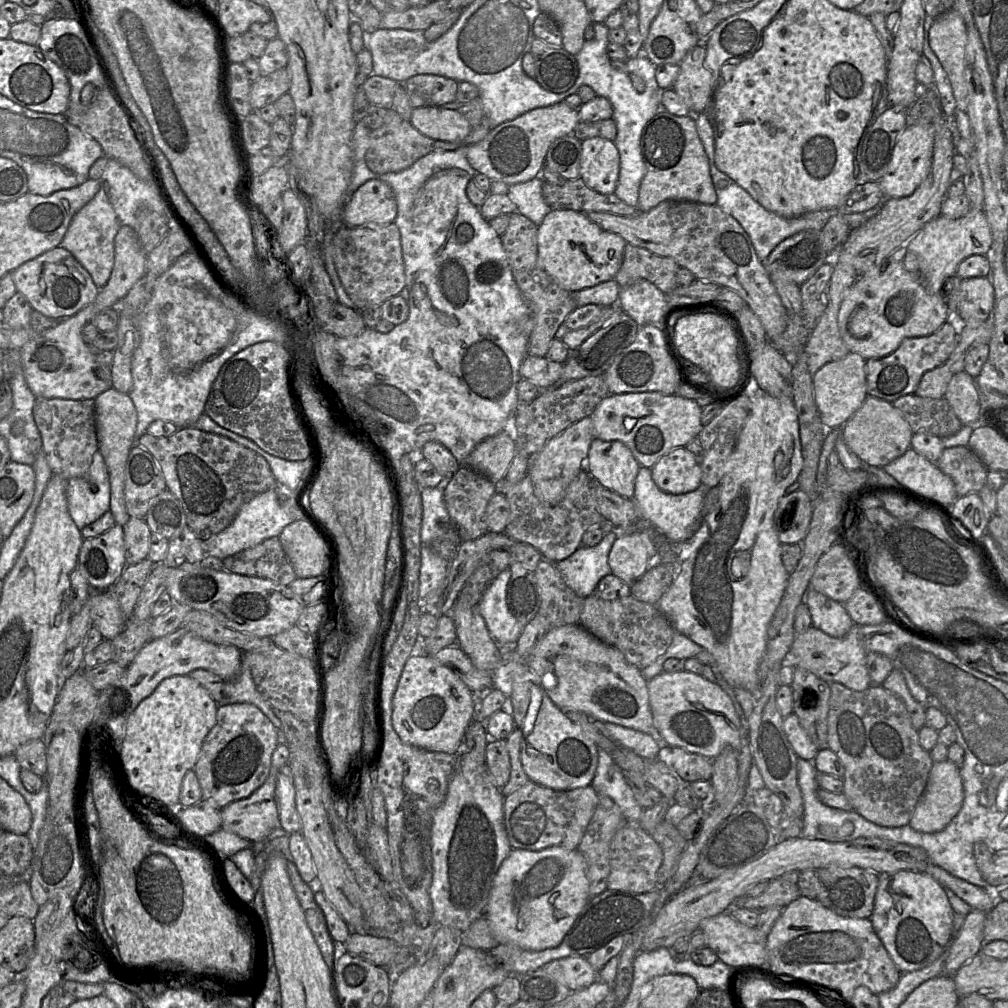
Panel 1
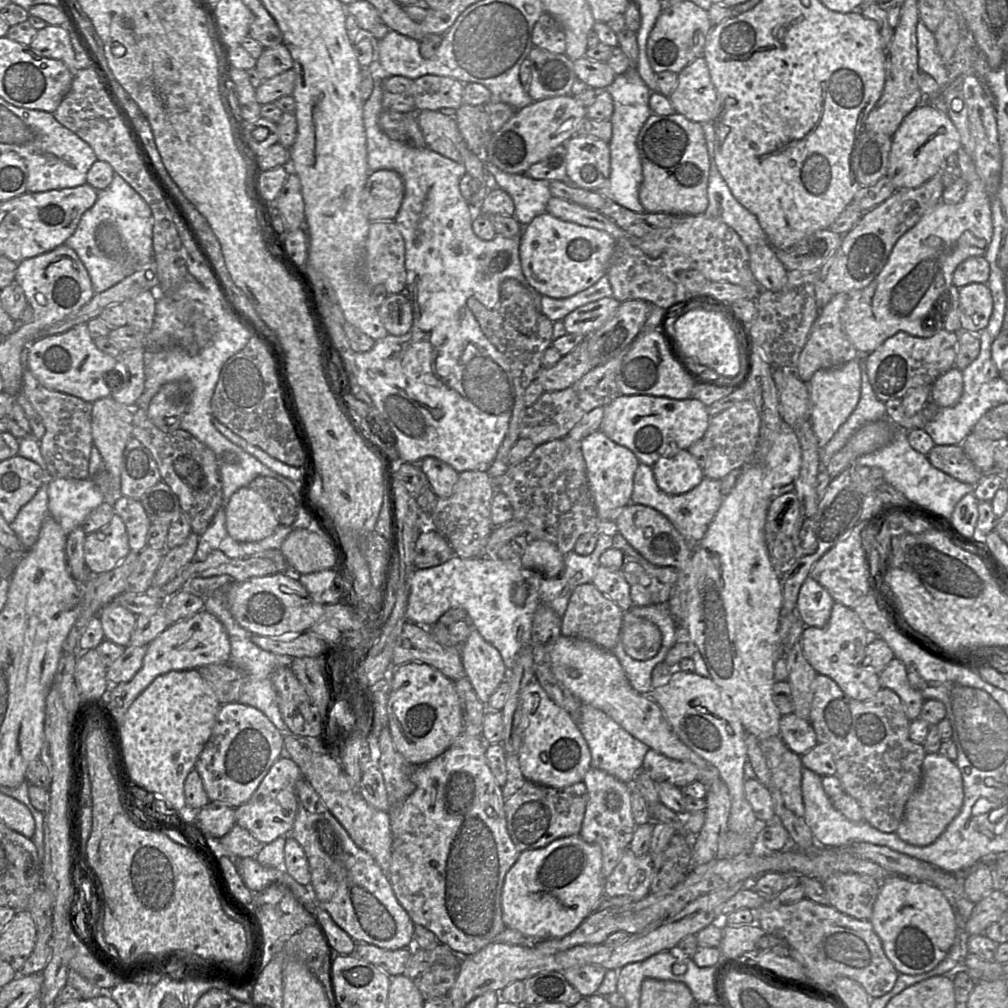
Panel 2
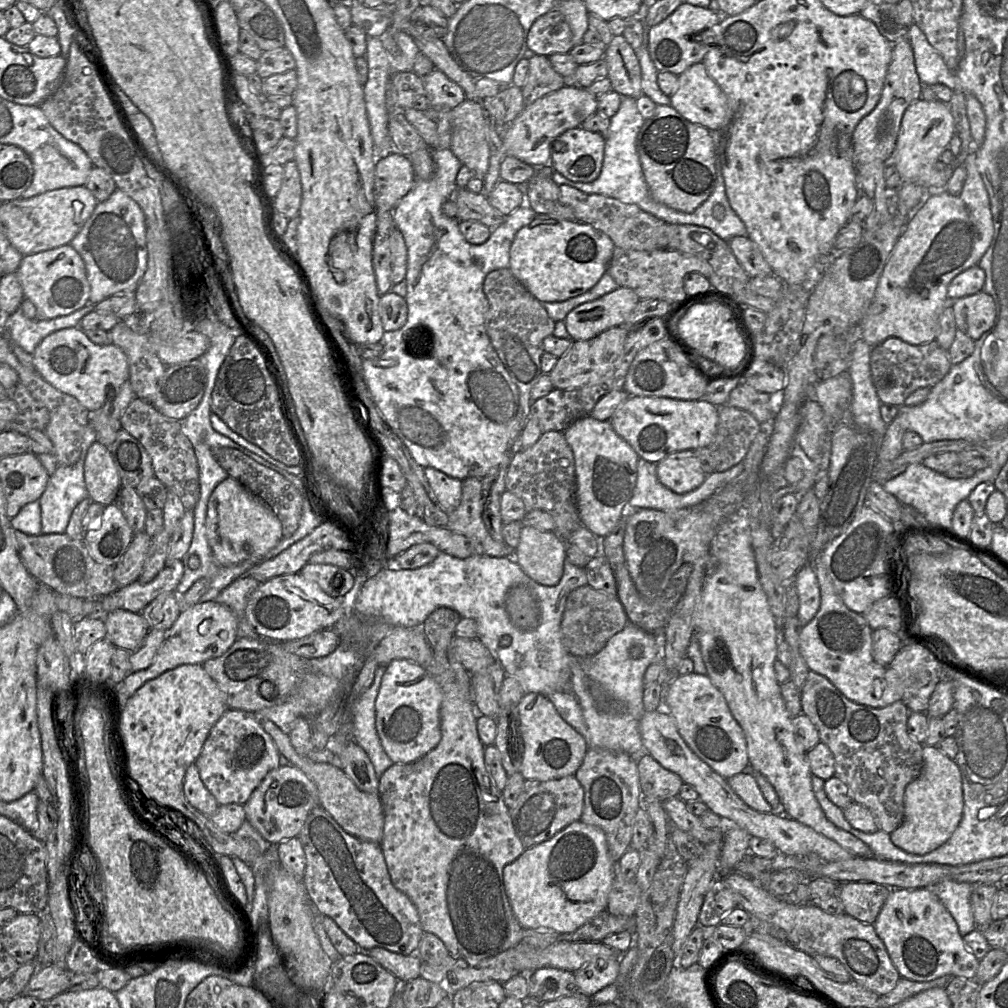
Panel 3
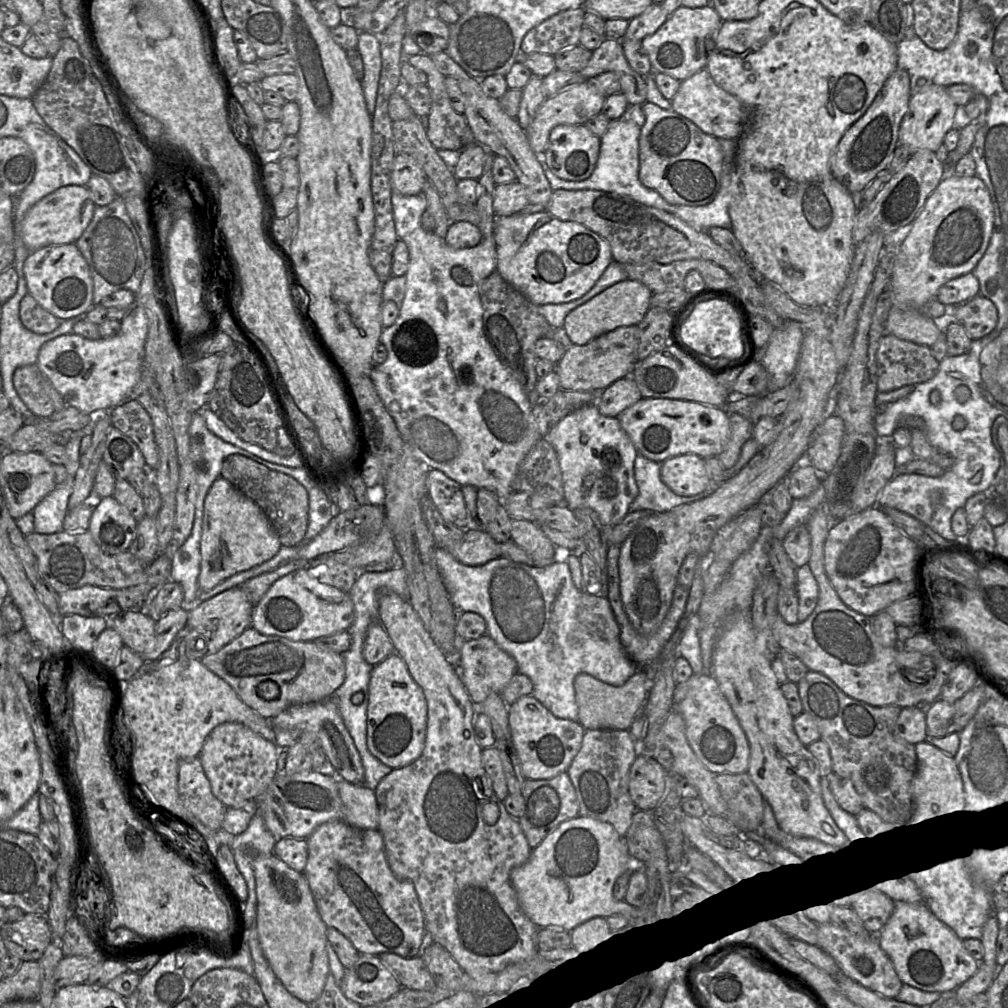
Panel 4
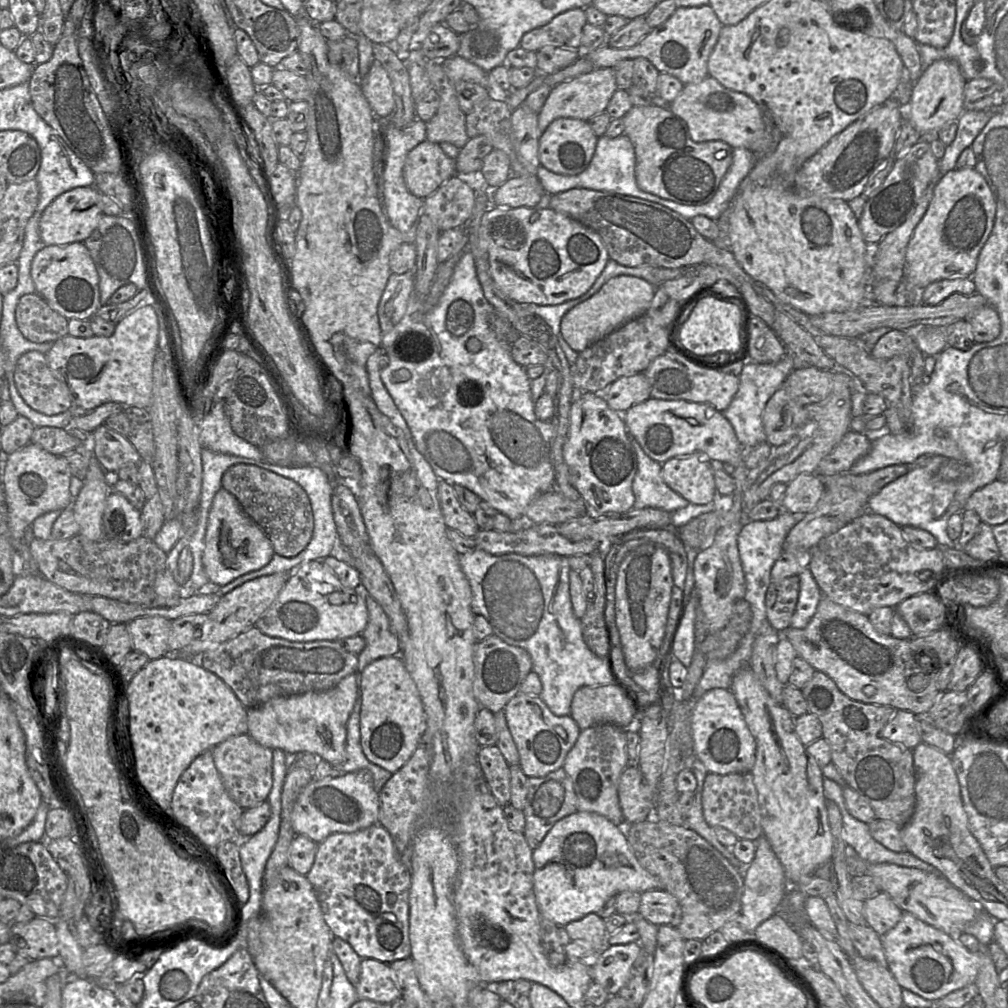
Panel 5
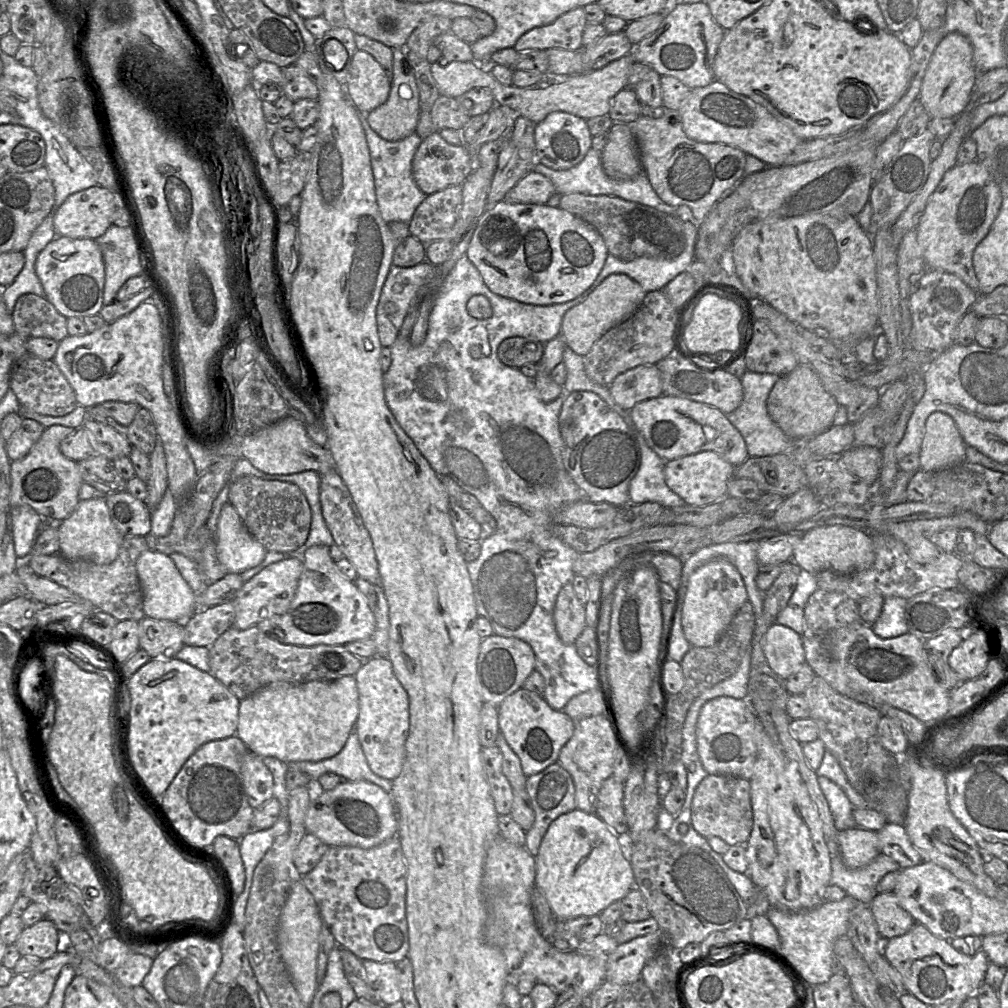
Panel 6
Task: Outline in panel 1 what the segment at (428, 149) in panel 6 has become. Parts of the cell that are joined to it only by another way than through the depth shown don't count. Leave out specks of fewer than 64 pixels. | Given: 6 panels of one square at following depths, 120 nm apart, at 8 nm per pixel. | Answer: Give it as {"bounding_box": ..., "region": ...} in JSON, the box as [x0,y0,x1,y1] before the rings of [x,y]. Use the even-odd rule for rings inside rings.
{"bounding_box":[342,179,397,227],"region":[[[371,179],[353,192],[342,212],[342,226],[359,227],[366,223],[391,224],[397,216],[394,191],[386,182]]]}

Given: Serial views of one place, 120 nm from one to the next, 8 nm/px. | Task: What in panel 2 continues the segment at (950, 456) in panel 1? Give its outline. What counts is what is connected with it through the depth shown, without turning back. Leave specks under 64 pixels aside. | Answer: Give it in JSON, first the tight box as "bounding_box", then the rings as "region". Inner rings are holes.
{"bounding_box":[927,445,982,484],"region":[[[935,445],[927,454],[930,463],[957,480],[977,484],[982,471],[966,455],[962,445]]]}

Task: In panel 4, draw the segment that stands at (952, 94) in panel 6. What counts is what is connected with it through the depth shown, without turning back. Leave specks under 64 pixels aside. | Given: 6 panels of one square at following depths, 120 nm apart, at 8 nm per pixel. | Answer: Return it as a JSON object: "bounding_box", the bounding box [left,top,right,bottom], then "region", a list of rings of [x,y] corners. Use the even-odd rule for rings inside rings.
{"bounding_box":[898,83,957,153],"region":[[[931,83],[923,89],[917,88],[908,105],[898,133],[898,145],[906,146],[911,153],[920,149],[936,152],[943,144],[946,133],[955,126],[957,105],[949,96],[946,87]]]}

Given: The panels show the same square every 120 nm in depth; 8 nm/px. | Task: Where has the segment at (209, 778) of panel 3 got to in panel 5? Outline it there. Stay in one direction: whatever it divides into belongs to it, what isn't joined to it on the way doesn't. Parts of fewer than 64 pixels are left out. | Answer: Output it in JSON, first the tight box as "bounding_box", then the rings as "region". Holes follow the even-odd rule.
{"bounding_box":[212,734,273,809],"region":[[[248,734],[229,737],[212,748],[214,763],[222,778],[226,791],[241,808],[249,809],[267,801],[273,783],[272,750],[260,745]]]}

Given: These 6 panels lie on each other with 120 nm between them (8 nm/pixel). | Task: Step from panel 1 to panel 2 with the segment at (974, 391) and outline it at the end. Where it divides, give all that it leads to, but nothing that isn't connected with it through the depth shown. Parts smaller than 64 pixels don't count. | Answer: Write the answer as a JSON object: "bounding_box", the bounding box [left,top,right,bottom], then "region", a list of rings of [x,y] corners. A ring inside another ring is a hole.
{"bounding_box":[931,366,963,408],"region":[[[953,366],[940,375],[931,385],[931,399],[940,408],[951,407],[958,403],[963,393],[962,371]]]}

